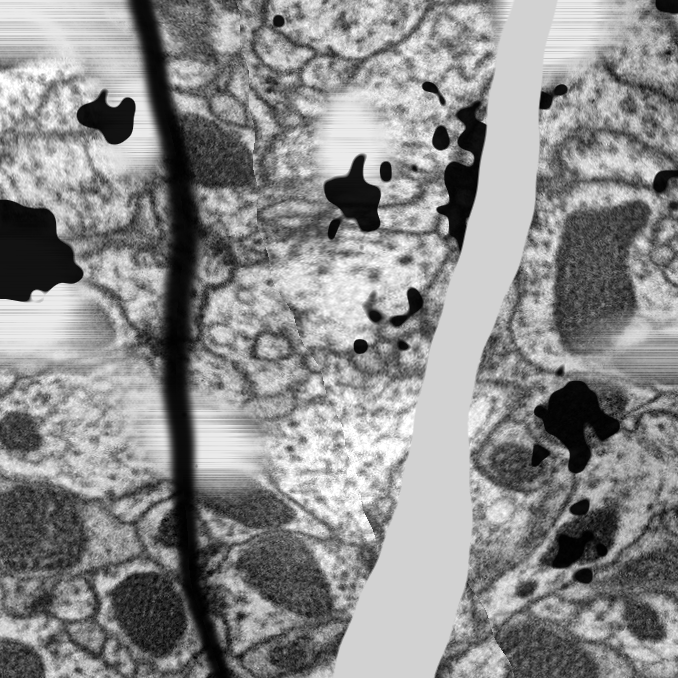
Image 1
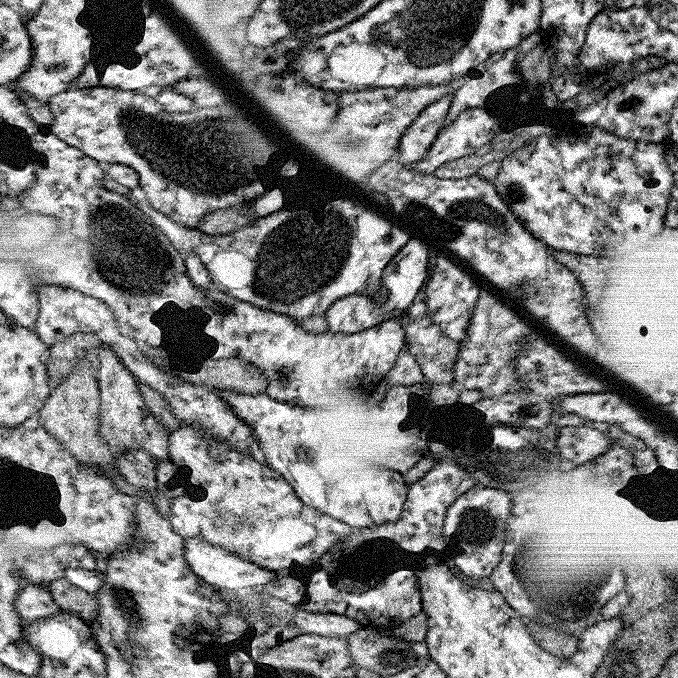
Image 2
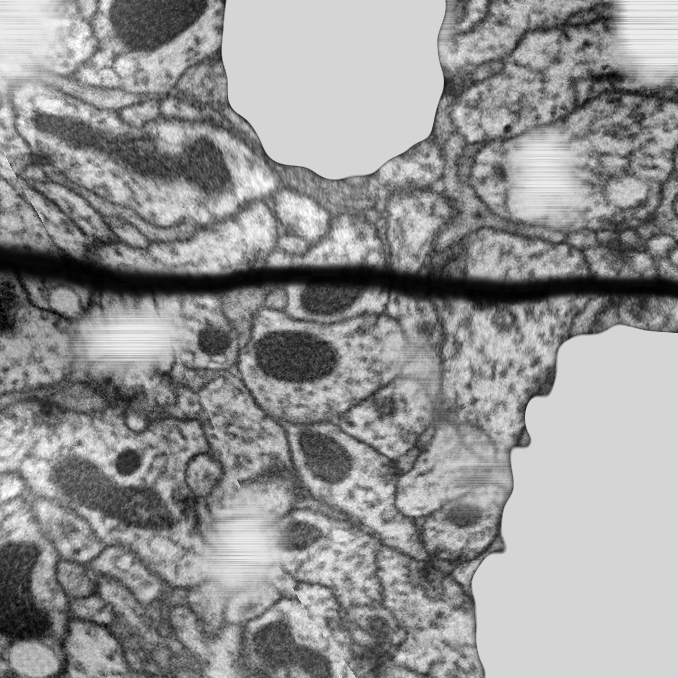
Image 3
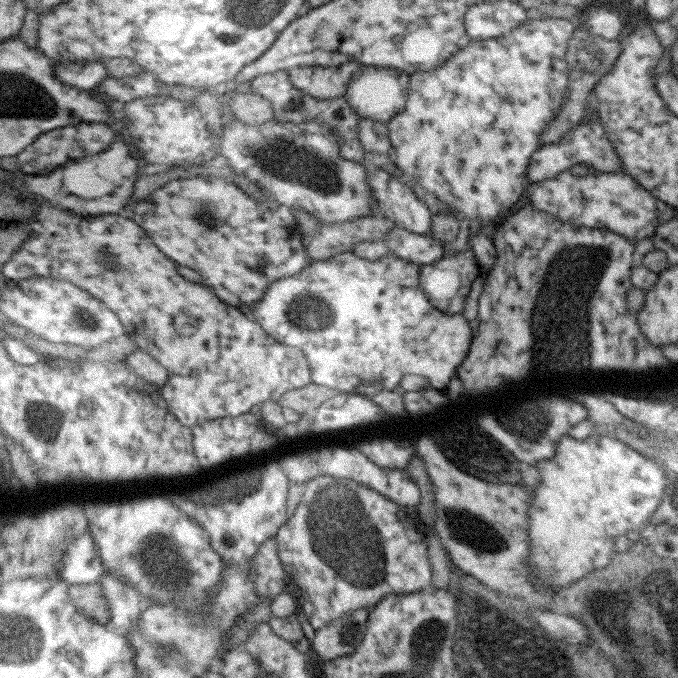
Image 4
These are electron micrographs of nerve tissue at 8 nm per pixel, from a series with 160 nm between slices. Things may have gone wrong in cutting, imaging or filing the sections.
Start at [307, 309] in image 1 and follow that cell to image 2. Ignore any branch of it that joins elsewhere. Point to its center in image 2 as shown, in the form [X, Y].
[316, 253]

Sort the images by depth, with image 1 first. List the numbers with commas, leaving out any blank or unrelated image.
1, 4, 2, 3

